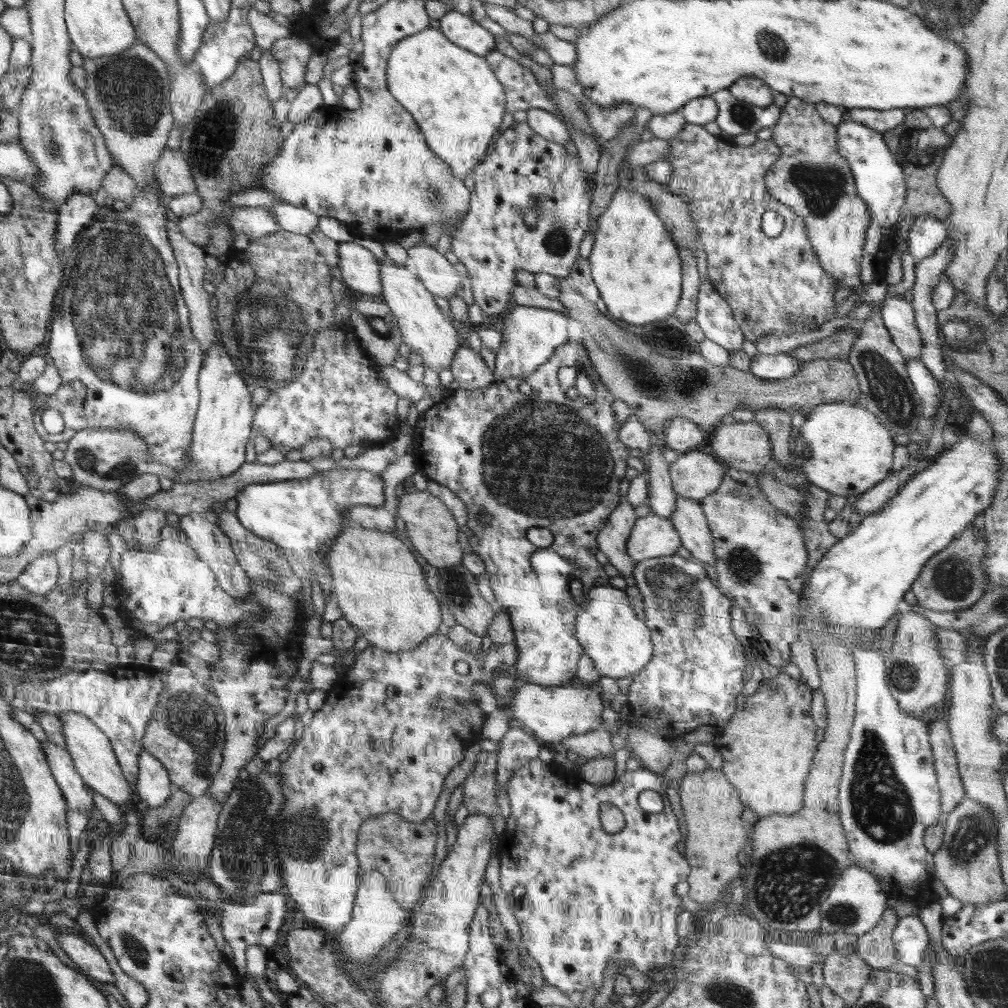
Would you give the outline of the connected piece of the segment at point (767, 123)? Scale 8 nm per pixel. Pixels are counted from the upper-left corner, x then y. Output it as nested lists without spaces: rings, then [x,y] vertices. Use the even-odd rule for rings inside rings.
[[[728,89],[720,90],[711,97],[718,108],[714,122],[724,134],[727,133],[732,137],[771,129],[780,118],[781,109],[778,106],[772,104],[764,108],[756,108],[751,103],[732,96]]]

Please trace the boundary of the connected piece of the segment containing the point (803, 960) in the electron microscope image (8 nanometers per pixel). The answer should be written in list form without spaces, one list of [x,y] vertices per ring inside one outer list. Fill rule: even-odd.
[[[766,934],[765,939],[766,946],[770,949],[770,952],[778,958],[781,958],[788,966],[799,966],[800,968],[808,969],[810,974],[812,966],[814,964],[822,962],[824,960],[820,959],[812,945],[806,944],[805,942],[785,942],[784,940],[776,941],[776,939],[770,938]]]

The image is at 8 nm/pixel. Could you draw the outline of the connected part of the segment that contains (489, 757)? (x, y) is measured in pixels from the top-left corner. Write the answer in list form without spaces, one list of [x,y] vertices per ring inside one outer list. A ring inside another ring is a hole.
[[[481,750],[478,754],[474,770],[463,782],[463,804],[468,814],[486,815],[496,826],[496,835],[504,834],[505,820],[502,820],[496,806],[496,753]]]

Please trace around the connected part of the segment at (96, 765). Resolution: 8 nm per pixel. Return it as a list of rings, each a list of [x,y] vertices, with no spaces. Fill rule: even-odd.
[[[62,714],[60,719],[62,734],[65,738],[65,749],[74,759],[76,769],[82,775],[83,781],[94,791],[99,792],[124,810],[122,804],[128,802],[128,798],[130,798],[130,784],[126,782],[122,767],[118,766],[118,762],[116,762],[115,750],[112,750],[112,746],[108,742],[108,735],[104,734],[104,731],[100,730],[92,719],[82,714]]]

